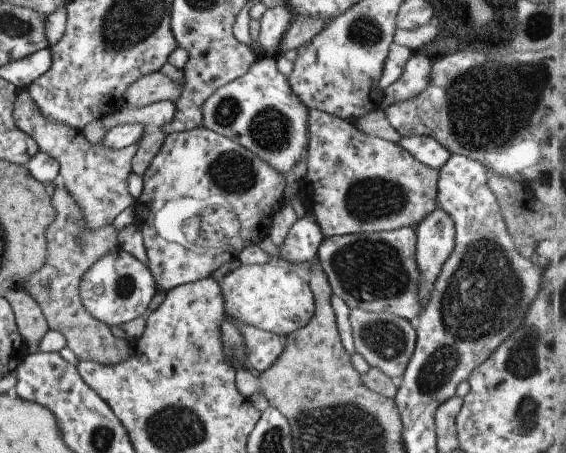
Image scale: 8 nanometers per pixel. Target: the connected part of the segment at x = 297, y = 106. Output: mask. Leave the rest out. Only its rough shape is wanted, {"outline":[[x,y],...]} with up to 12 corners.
{"outline":[[259,57],[203,105],[202,126],[290,180],[309,109]]}

